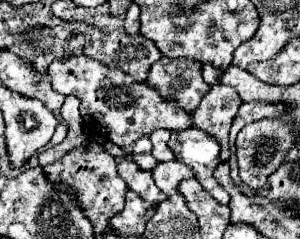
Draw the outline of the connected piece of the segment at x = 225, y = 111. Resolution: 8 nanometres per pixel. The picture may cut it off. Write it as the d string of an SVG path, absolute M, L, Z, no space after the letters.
M215 85L211 87L209 95L203 97L201 105L193 113L195 127L207 131L213 135L219 145L221 145L221 155L219 157L229 157L229 127L233 123L233 117L241 105L241 97L237 91L229 85Z

